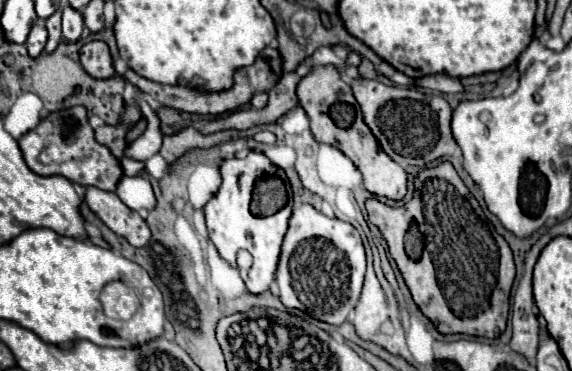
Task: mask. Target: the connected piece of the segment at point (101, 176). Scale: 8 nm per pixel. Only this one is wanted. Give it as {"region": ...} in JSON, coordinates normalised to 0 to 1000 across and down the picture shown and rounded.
{"region":[[[133,286],[129,302],[94,302],[80,313],[59,350],[45,356],[31,377],[31,394],[42,415],[49,453],[70,474],[105,469],[133,496],[168,501],[189,518],[199,518],[206,485],[213,480],[213,453],[206,431],[185,394],[168,383],[164,350],[157,345],[150,296],[143,286]]]}

